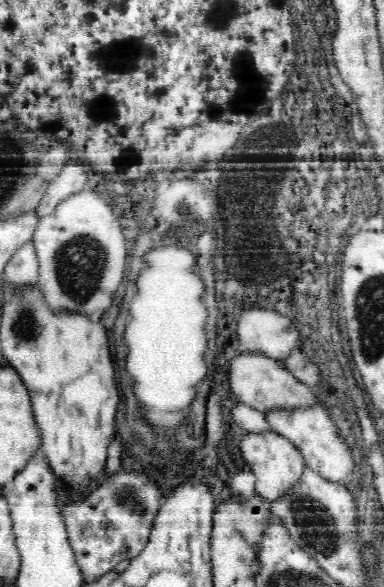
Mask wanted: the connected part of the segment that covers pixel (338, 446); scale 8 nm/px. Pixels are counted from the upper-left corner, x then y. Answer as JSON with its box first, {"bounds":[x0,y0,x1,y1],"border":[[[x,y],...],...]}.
{"bounds":[264,405,355,488],"border":[[[320,405],[292,407],[291,410],[271,410],[264,414],[271,430],[287,438],[297,449],[305,464],[331,482],[338,482],[352,488],[352,477],[355,472],[355,456],[349,445],[340,436],[335,422]]]}

